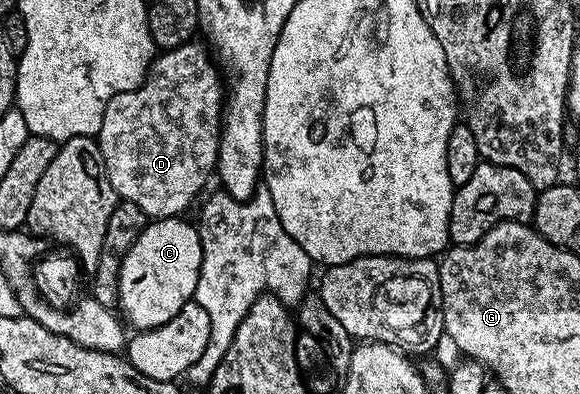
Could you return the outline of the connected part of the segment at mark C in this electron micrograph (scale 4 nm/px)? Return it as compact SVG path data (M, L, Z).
M180 217L149 220L124 258L118 305L121 310L124 308L123 320L133 330L153 329L170 323L170 319L194 298L203 261L202 243L197 226L184 220Z

